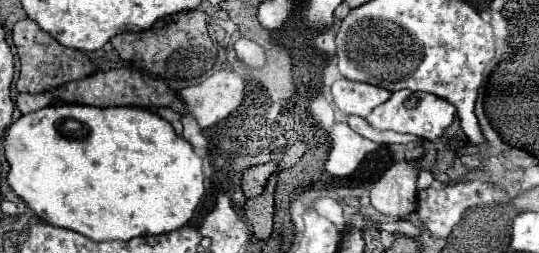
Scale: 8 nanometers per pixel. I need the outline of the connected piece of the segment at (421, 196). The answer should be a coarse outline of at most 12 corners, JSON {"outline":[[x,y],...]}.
{"outline":[[434,181],[416,213],[434,237],[448,237],[466,209],[508,201],[486,181]]}

